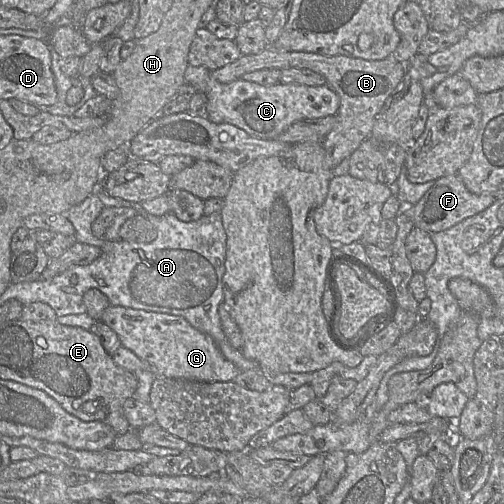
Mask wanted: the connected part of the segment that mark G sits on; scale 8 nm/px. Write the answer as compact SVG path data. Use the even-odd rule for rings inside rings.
M110 305L100 319L114 330L123 347L147 362L155 377L199 382L230 382L241 370L224 357L214 340L195 329L184 317Z

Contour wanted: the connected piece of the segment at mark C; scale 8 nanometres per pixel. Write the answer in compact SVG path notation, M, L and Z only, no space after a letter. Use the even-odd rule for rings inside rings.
M188 65L185 70L185 82L195 92L202 92L207 97L207 118L216 123L232 124L254 138L264 140L276 140L277 136L285 131L293 123L305 120L316 119L326 116L335 116L340 106L339 95L327 84L321 86L307 86L303 84L278 83L270 86L263 86L255 82L237 79L229 83L220 83L211 78L211 71L204 66Z

